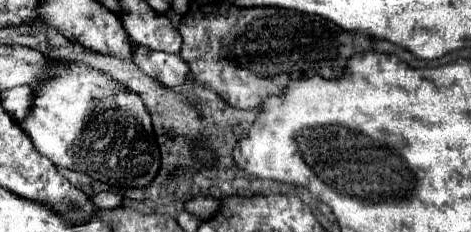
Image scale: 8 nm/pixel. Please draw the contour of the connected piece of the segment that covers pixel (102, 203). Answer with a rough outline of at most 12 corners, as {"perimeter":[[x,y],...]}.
{"perimeter":[[99,192],[91,200],[97,208],[119,208],[123,196]]}

